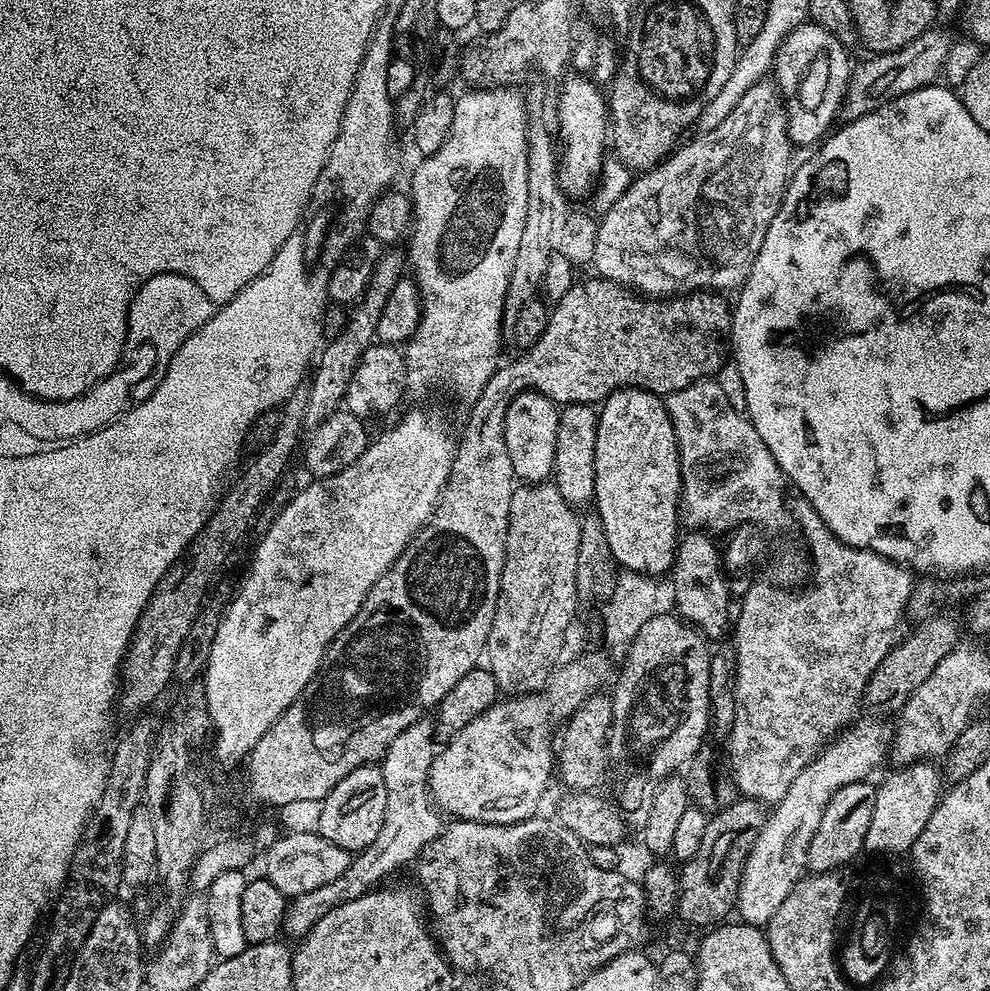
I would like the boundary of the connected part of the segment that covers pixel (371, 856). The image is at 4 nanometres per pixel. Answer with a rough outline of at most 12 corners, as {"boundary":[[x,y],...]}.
{"boundary":[[415,720],[378,764],[385,820],[343,878],[291,897],[285,937],[373,891],[438,836],[428,791],[433,721]]}

